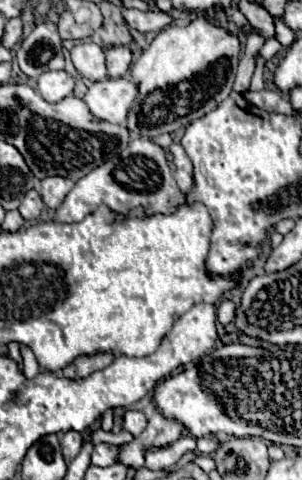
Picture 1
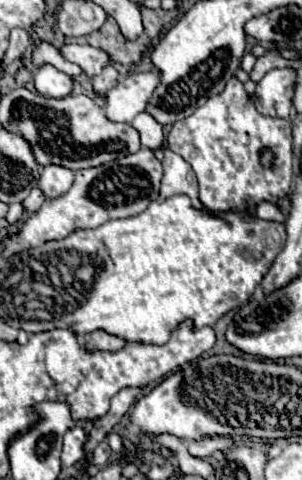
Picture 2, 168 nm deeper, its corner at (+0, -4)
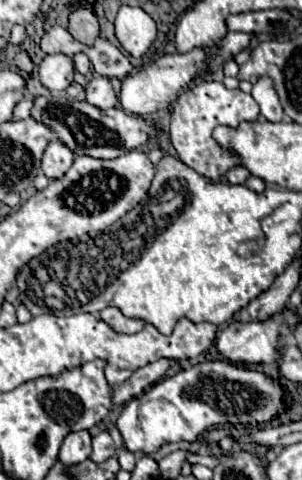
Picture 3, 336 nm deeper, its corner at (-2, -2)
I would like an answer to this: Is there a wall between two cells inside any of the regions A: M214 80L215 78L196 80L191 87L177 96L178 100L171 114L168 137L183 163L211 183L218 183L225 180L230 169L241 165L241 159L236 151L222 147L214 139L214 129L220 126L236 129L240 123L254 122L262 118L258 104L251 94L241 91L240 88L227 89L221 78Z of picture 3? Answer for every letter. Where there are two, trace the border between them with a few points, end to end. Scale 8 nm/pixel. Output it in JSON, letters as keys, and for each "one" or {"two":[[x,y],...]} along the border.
{"A":"one"}

